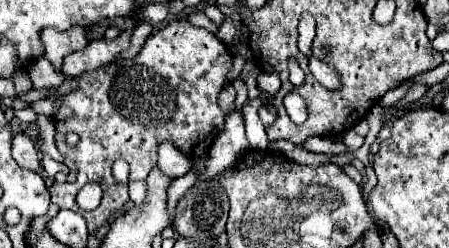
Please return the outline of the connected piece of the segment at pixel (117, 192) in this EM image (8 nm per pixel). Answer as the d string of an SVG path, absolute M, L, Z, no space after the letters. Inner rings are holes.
M181 16L181 18L167 22L161 30L151 32L147 42L143 44L141 52L133 60L119 60L119 62L99 66L93 72L83 72L81 76L75 78L77 80L75 90L71 90L69 94L63 94L63 96L49 96L49 100L59 102L57 112L51 116L51 120L55 124L55 144L57 144L59 152L63 156L69 156L77 166L75 182L51 186L51 190L49 190L51 202L55 202L59 208L69 208L69 210L77 212L79 210L79 206L75 202L77 190L87 182L99 182L99 186L103 188L101 204L93 212L83 210L83 216L87 218L89 232L95 232L97 228L107 224L107 220L113 212L121 210L129 202L127 186L115 182L111 176L111 164L117 158L125 158L129 162L129 166L131 166L129 180L145 180L157 164L157 150L163 140L175 142L177 150L183 152L191 160L197 158L197 152L199 152L199 158L205 156L205 152L209 152L209 148L213 144L213 138L217 138L219 132L223 132L223 128L225 128L225 112L219 108L217 98L219 98L219 92L223 90L223 86L227 84L227 72L231 70L231 66L233 66L231 50L215 34L207 32L205 28L193 26L189 22L189 16ZM67 132L77 132L81 136L79 144L75 148L69 148L63 140L63 136Z

